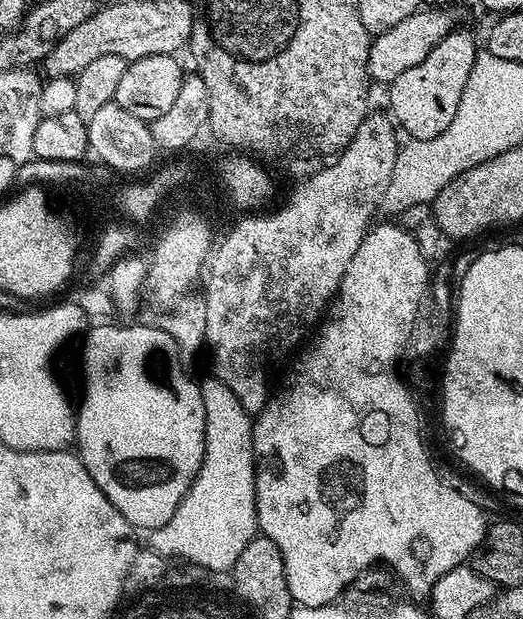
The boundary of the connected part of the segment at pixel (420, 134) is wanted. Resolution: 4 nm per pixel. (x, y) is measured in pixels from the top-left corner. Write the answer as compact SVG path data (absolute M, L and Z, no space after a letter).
M455 31L440 39L440 43L436 43L436 47L428 51L428 59L424 59L424 63L408 67L408 71L389 82L389 112L400 126L401 132L407 133L407 138L427 141L440 135L440 131L444 131L444 127L452 123L456 107L460 107L460 95L464 95L464 83L468 83L468 75L472 75L474 61L479 55L480 49L479 46L478 49L474 46L473 35Z

